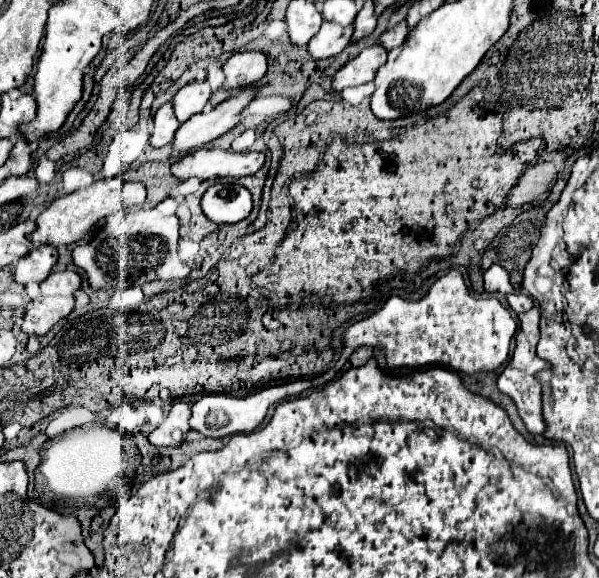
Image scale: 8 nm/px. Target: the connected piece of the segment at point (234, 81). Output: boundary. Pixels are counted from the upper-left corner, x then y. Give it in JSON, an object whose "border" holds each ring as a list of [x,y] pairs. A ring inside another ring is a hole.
{"border":[[[256,51],[234,53],[224,63],[224,83],[222,89],[228,93],[236,93],[260,81],[266,73],[266,55]]]}

